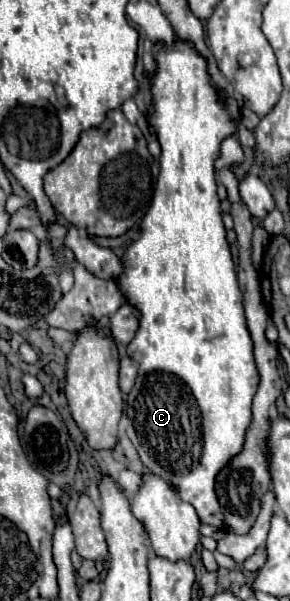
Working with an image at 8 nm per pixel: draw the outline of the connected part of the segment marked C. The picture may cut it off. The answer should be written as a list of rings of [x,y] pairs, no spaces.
[[[181,40],[175,42],[173,46],[155,44],[153,52],[155,52],[155,60],[157,60],[157,72],[151,76],[151,94],[155,98],[155,106],[149,110],[151,112],[149,122],[155,126],[157,140],[161,144],[161,172],[159,172],[159,180],[157,180],[157,188],[155,188],[155,194],[153,194],[151,208],[147,210],[147,214],[143,216],[143,222],[141,222],[141,238],[135,240],[127,248],[125,258],[123,258],[125,270],[117,278],[121,290],[127,294],[127,302],[133,304],[135,308],[139,308],[139,312],[141,312],[139,330],[137,330],[135,338],[131,340],[131,344],[127,346],[127,354],[139,364],[137,382],[135,382],[135,386],[129,392],[129,398],[127,398],[127,418],[131,420],[131,424],[127,428],[127,436],[135,444],[135,448],[139,452],[139,458],[149,468],[149,472],[163,478],[165,482],[171,482],[171,486],[175,486],[175,492],[179,494],[179,498],[193,504],[193,508],[197,510],[203,524],[225,530],[223,508],[219,506],[219,500],[215,498],[215,478],[217,478],[219,470],[223,470],[223,466],[227,466],[227,462],[231,458],[235,458],[235,454],[239,454],[239,450],[243,450],[243,438],[245,438],[247,428],[251,424],[251,402],[253,402],[253,396],[255,396],[255,390],[257,390],[257,384],[259,384],[259,374],[257,374],[255,360],[253,360],[253,342],[251,342],[249,330],[245,326],[245,316],[243,316],[243,294],[241,294],[239,284],[237,284],[235,266],[233,266],[229,244],[227,244],[227,238],[225,238],[225,226],[221,222],[221,208],[219,208],[217,186],[215,186],[215,178],[213,178],[215,176],[213,160],[219,154],[219,144],[221,144],[223,138],[227,138],[227,136],[231,136],[235,132],[235,124],[229,118],[227,104],[223,104],[219,100],[217,90],[211,86],[205,58],[201,58],[195,52],[193,44],[181,42]]]

